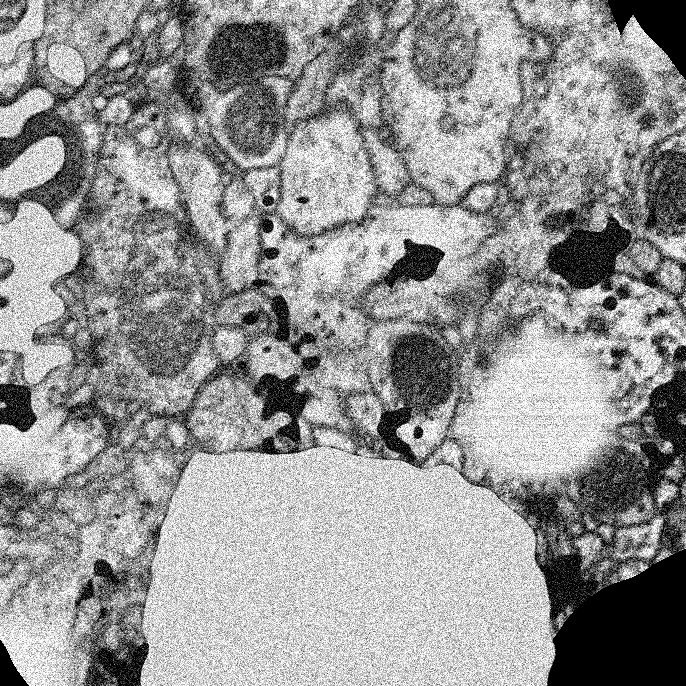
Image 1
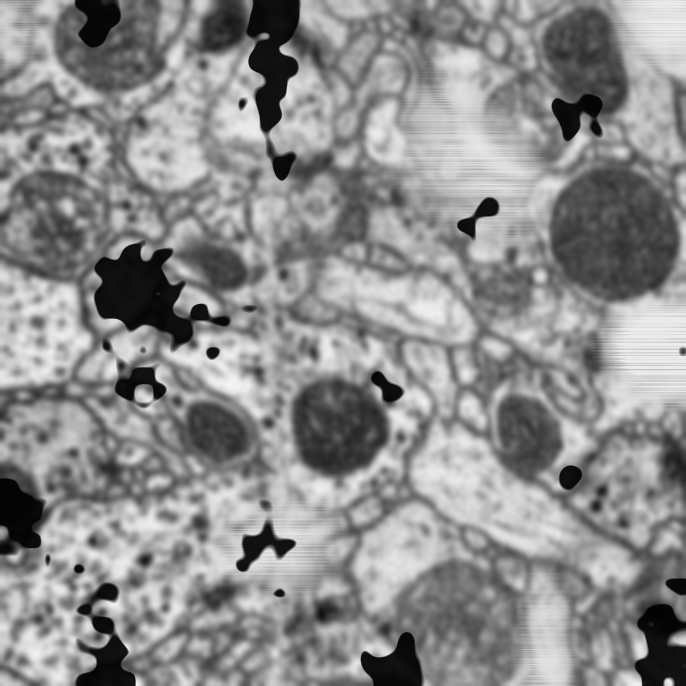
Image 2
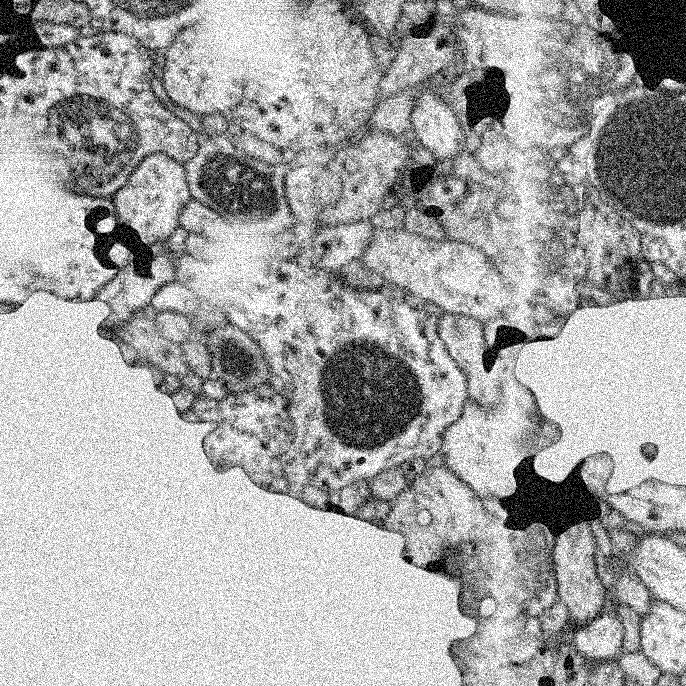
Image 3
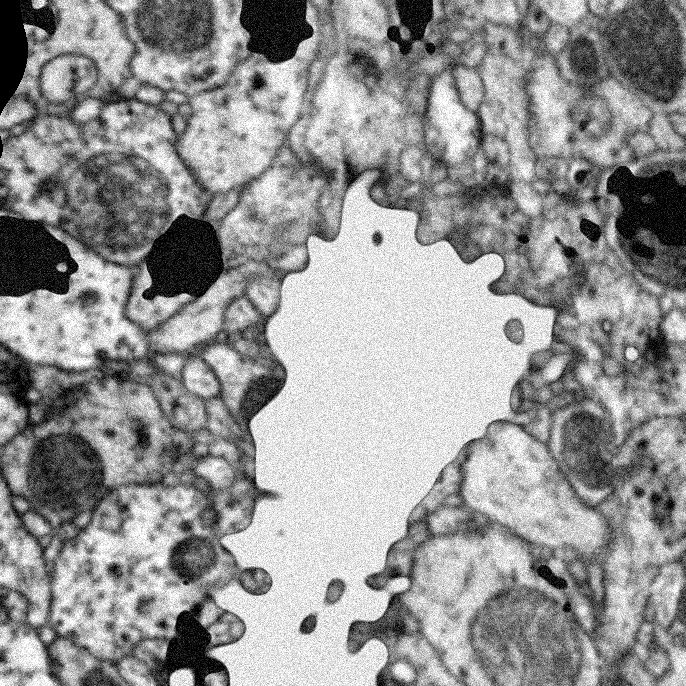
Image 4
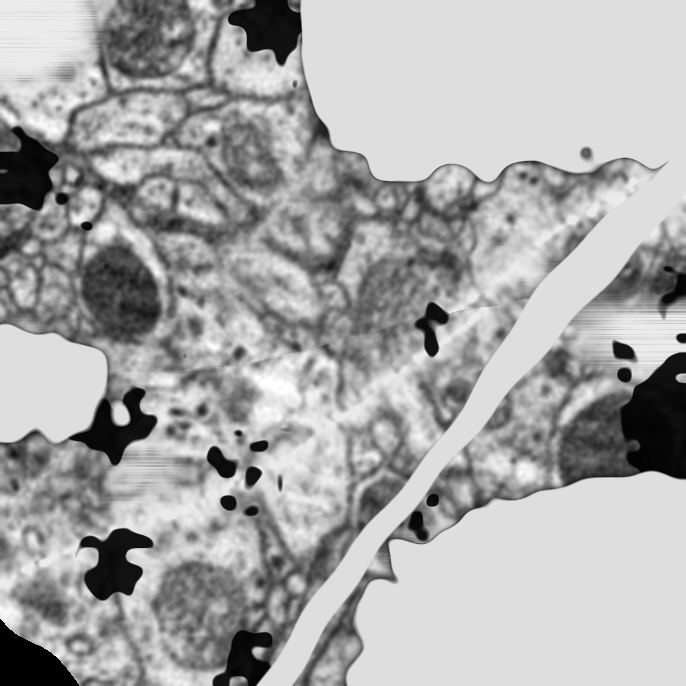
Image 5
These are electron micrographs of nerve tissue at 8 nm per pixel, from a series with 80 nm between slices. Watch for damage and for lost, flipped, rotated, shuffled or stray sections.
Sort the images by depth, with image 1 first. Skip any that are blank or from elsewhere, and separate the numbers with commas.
1, 5, 4, 2, 3

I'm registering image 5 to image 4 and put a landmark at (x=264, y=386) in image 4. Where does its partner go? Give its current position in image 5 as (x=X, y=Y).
(x=128, y=255)

